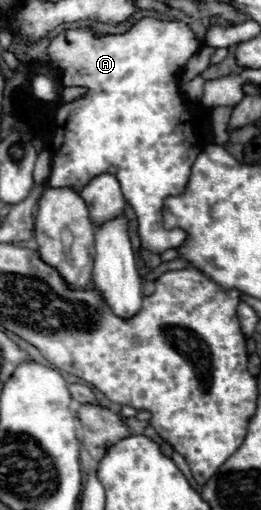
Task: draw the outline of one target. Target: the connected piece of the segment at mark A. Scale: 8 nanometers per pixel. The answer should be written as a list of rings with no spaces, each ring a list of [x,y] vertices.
[[[156,18],[138,20],[126,34],[94,38],[88,30],[70,28],[58,30],[50,40],[50,58],[64,72],[64,86],[84,86],[88,94],[64,104],[56,112],[56,134],[52,142],[54,162],[48,186],[70,186],[82,190],[94,176],[112,172],[128,204],[138,216],[138,236],[142,248],[152,254],[162,254],[168,248],[178,248],[186,234],[184,230],[166,230],[162,226],[162,206],[166,196],[178,196],[184,192],[190,176],[190,168],[198,156],[196,138],[192,134],[192,106],[178,90],[178,80],[184,64],[196,54],[200,44],[194,32],[184,22],[166,22]]]

